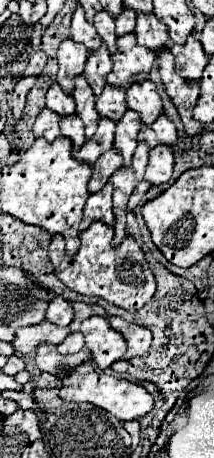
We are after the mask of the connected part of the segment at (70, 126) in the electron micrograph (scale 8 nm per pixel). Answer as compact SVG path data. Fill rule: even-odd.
M65 116L65 118L61 118L59 126L61 126L61 136L65 136L73 142L73 150L79 150L85 142L83 122L77 116Z

